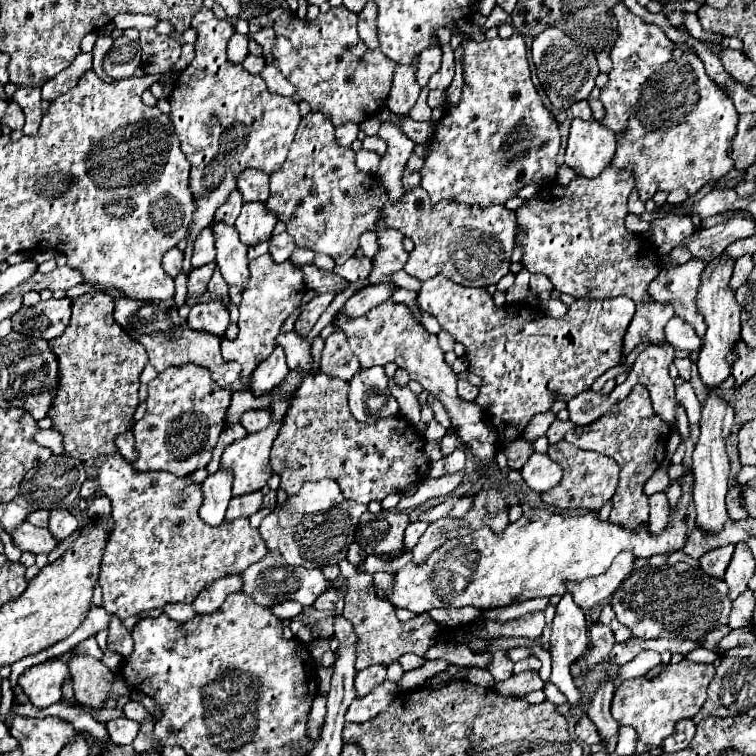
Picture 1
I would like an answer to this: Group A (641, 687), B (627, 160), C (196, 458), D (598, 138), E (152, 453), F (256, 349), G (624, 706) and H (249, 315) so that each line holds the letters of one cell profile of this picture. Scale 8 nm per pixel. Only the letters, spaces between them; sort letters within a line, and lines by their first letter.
A G
B
C E
D
F H

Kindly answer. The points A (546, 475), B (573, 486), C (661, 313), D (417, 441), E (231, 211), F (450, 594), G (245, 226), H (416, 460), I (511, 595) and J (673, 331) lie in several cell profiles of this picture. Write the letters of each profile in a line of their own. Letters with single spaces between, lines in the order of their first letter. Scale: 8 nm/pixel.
A
B
C
D H
E
F I
G
J

